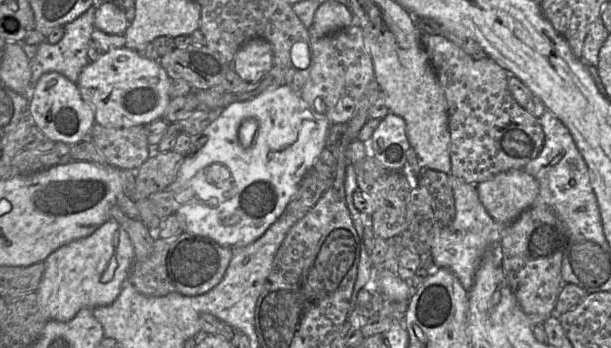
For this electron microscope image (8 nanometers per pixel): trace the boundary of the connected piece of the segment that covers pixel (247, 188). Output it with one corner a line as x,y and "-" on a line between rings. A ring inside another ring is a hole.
286,84
265,91
251,100
237,101
222,109
219,116
199,136
191,137
191,151
185,156
175,179
167,188
180,193
191,187
193,196
206,204
185,203
174,213
182,224
183,232
205,236
228,247
244,247
259,239
284,213
300,181
314,167
326,147
330,126
331,123
324,114
315,111
-
249,118
257,121
258,130
251,146
244,147
238,133
242,122
-
213,163
226,166
230,179
208,181
205,174
208,174
207,167

